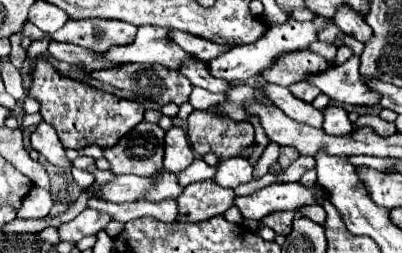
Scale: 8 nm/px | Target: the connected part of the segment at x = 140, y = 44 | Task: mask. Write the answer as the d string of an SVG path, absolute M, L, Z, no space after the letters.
M140 26L132 44L110 46L98 56L114 64L162 64L170 70L180 70L188 60L196 60L190 52L184 52L178 44L174 44L170 38L170 28L162 26Z

